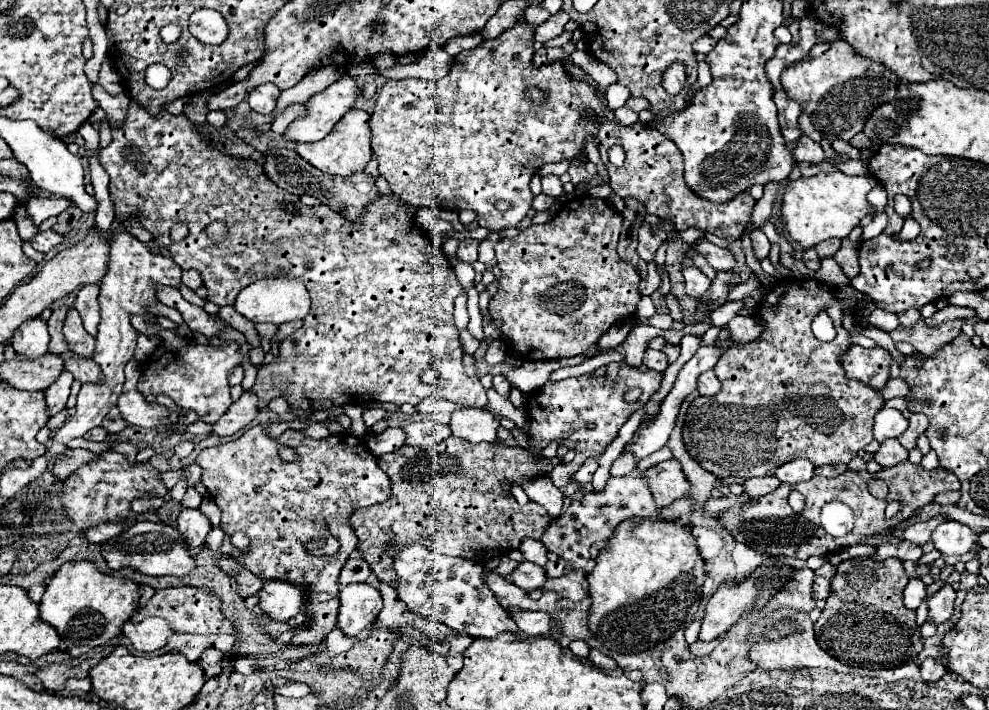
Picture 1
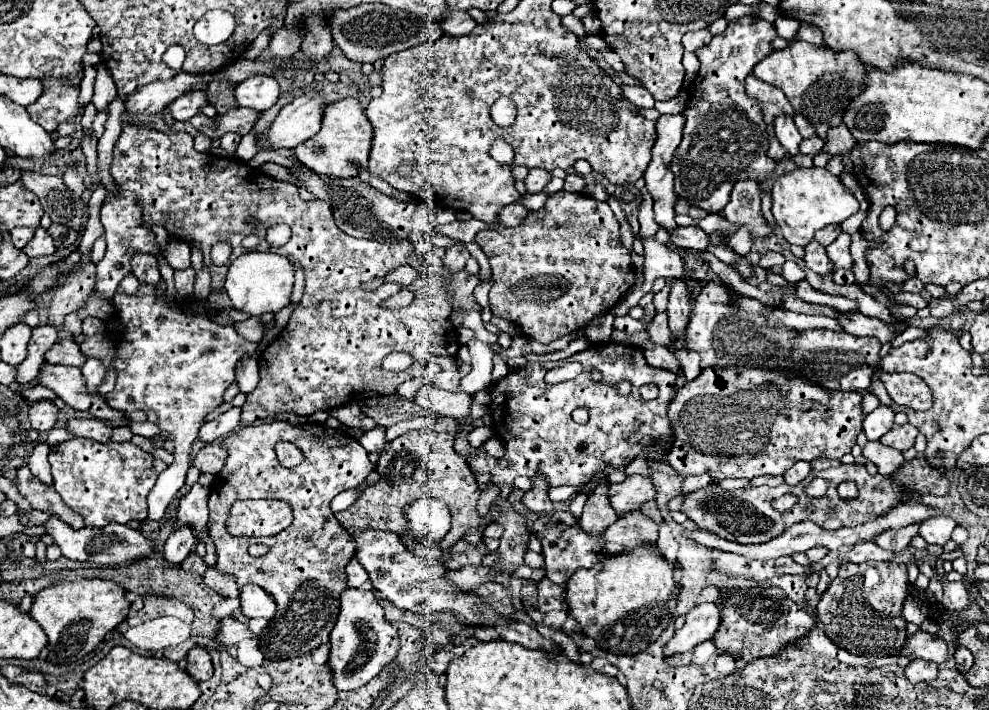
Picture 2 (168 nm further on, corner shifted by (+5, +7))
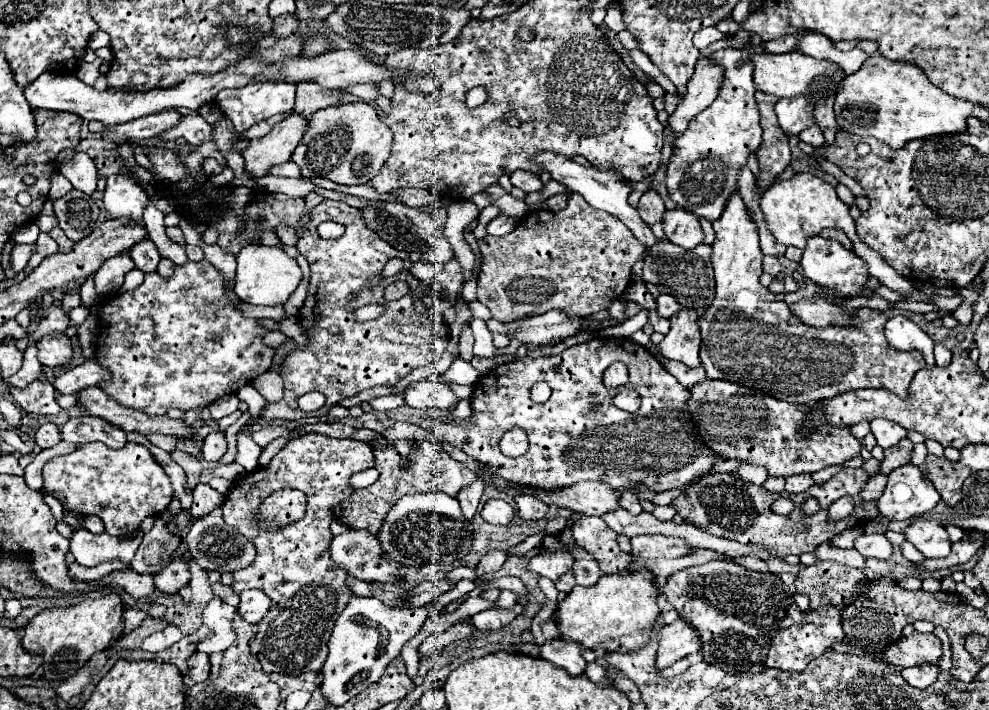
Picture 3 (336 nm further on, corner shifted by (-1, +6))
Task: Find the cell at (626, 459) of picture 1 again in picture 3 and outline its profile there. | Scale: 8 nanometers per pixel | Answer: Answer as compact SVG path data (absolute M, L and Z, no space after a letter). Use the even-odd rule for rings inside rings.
M580 516L572 526L572 534L574 534L574 542L584 550L588 550L598 560L600 570L604 574L616 574L626 570L630 562L630 554L618 548L616 542L618 534L610 530L602 518Z

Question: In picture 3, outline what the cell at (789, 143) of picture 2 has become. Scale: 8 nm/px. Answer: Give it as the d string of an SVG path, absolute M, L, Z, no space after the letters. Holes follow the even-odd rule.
M802 96L780 98L776 104L776 116L784 134L798 136L814 124L814 106Z

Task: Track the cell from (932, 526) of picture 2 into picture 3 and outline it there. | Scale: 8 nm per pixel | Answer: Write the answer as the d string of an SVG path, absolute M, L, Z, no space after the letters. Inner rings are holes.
M916 520L906 528L906 538L912 542L926 558L944 558L950 554L950 536L940 522Z

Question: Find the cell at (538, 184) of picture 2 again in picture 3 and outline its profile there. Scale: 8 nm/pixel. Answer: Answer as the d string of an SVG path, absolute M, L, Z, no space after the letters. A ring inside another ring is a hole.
M518 170L510 176L510 182L512 186L524 190L524 192L540 192L544 188L542 180L538 174L532 174L532 172L524 172L524 170Z

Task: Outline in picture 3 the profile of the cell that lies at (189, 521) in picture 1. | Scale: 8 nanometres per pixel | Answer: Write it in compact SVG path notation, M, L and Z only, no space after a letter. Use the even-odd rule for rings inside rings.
M172 556L166 568L162 568L158 574L154 574L156 588L166 594L178 592L184 584L190 582L190 570L188 560L184 556Z

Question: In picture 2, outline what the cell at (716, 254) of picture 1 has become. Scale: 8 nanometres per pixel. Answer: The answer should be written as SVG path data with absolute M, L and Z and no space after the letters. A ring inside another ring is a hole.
M696 225L676 227L670 233L670 241L674 245L678 245L680 249L692 249L692 251L706 251L706 247L708 247L708 235L702 229L698 229Z

